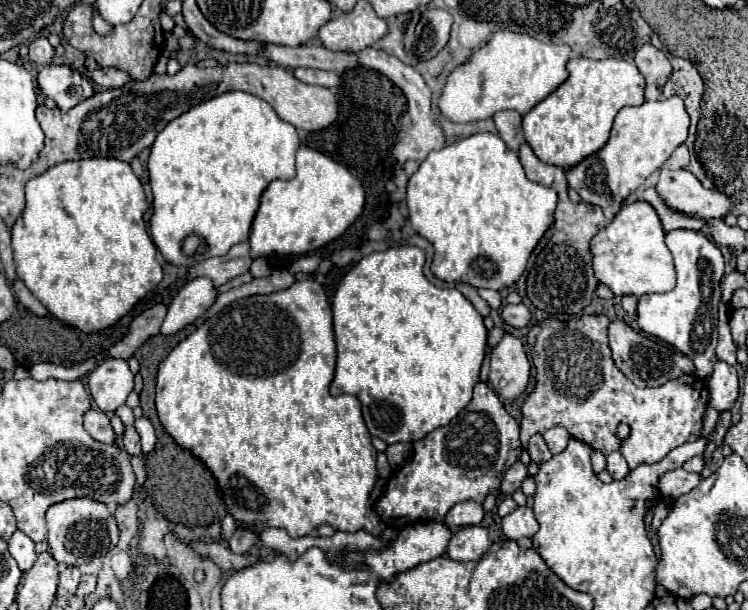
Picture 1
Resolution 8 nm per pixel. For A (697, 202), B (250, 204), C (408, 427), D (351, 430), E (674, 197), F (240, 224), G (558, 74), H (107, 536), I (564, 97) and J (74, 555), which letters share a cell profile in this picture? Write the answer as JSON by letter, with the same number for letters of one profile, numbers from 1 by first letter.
{"A":1,"B":2,"C":3,"D":4,"E":1,"F":2,"G":5,"H":6,"I":7,"J":6}

